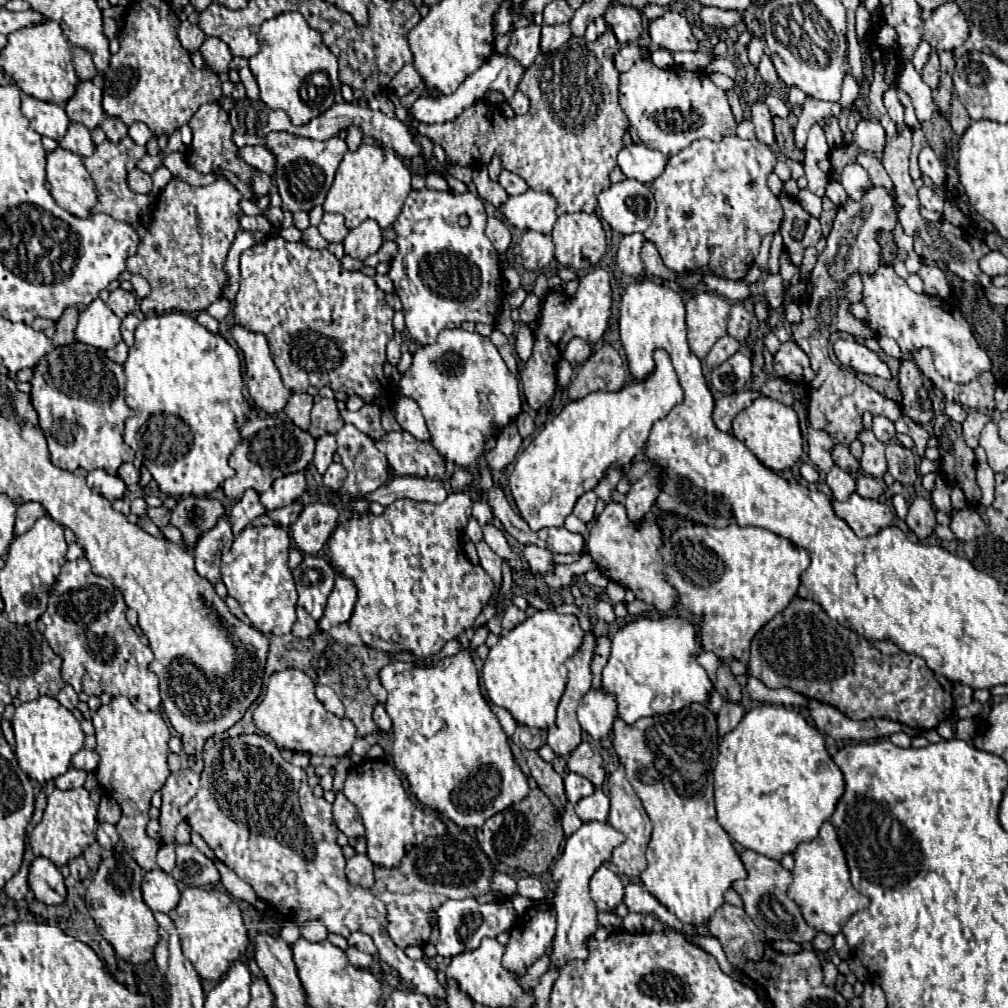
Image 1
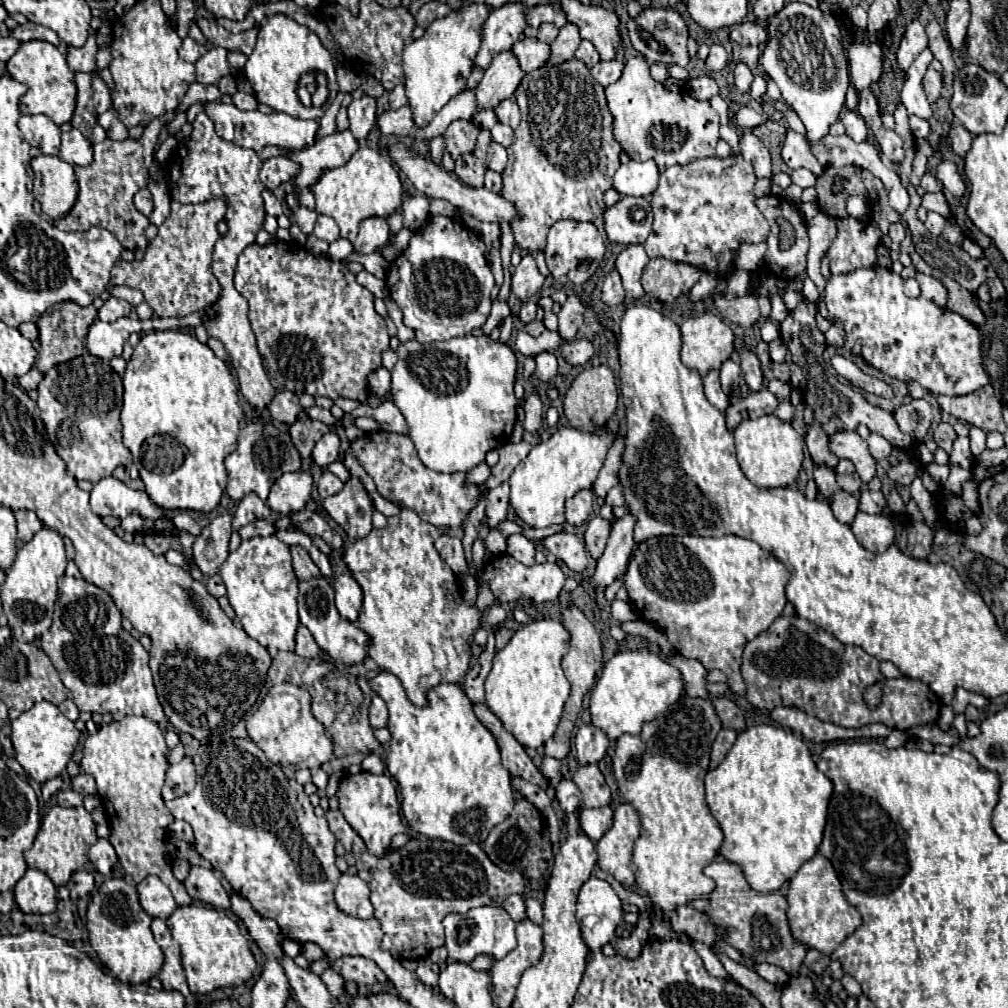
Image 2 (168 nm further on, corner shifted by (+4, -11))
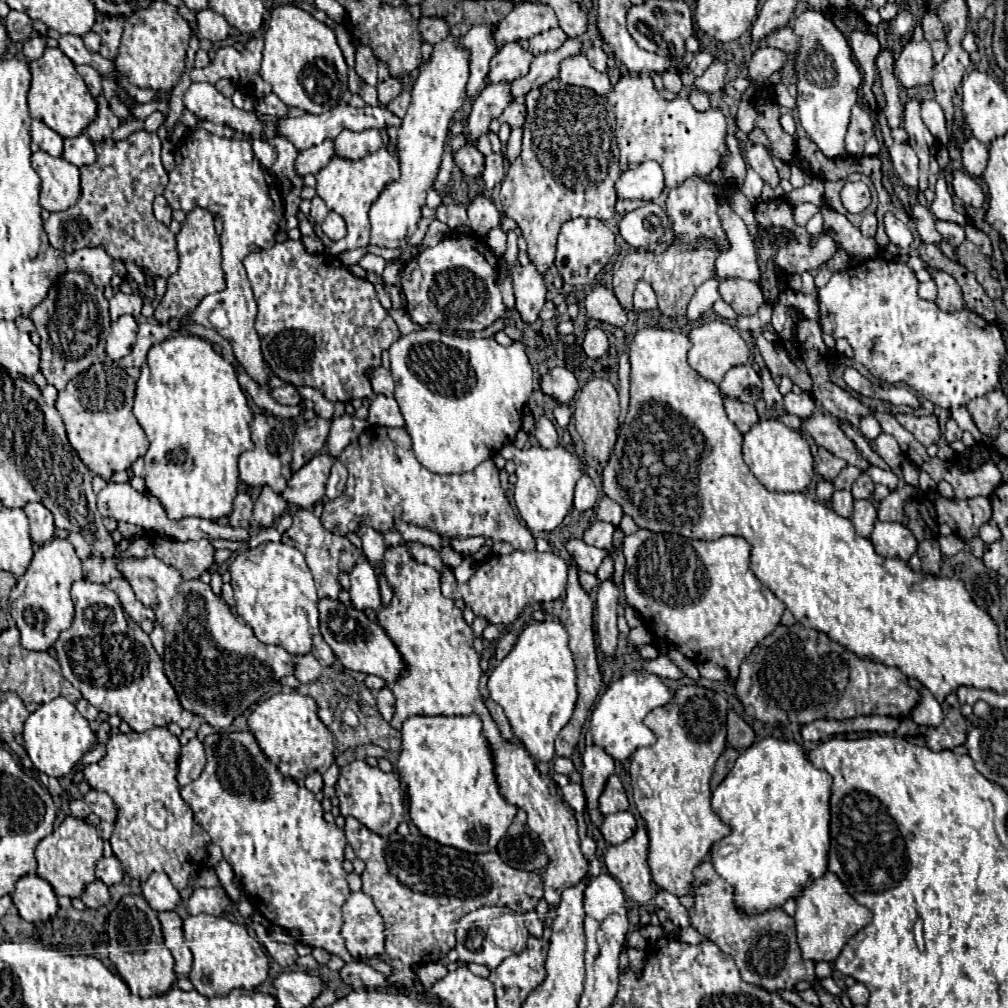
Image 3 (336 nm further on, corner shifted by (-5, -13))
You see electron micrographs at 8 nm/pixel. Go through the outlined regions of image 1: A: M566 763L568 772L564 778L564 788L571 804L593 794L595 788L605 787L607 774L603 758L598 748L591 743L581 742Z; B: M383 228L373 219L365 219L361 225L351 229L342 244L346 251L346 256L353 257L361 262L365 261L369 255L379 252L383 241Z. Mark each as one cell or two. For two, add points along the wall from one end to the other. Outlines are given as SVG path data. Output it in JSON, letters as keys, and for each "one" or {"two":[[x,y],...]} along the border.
{"A":{"two":[[568,772],[572,771],[581,774],[595,787]]},"B":"one"}

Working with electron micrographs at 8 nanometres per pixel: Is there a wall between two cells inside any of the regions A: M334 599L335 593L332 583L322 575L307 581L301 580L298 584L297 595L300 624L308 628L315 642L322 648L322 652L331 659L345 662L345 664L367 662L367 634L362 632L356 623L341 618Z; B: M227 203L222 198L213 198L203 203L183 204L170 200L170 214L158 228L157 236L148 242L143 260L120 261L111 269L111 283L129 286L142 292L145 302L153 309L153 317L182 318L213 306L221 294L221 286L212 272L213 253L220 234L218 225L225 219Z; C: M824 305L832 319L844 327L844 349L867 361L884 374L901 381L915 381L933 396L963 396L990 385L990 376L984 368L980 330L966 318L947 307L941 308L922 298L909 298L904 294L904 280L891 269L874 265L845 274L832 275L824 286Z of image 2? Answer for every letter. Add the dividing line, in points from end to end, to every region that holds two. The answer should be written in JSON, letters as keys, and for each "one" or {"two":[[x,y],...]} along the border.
{"A":"one","B":"one","C":"one"}

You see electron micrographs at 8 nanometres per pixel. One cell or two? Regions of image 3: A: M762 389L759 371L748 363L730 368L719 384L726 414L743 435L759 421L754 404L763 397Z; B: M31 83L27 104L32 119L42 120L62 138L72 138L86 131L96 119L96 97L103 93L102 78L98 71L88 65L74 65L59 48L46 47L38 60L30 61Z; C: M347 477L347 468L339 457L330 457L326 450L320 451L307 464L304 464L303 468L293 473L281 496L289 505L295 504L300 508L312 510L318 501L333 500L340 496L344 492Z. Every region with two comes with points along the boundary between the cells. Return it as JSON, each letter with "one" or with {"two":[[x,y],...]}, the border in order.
{"A":{"two":[[723,395],[738,399],[753,405]]},"B":{"two":[[75,65],[77,73],[82,78],[89,93],[95,99]]},"C":{"two":[[331,457],[331,467],[324,485],[324,496],[326,498]]}}

